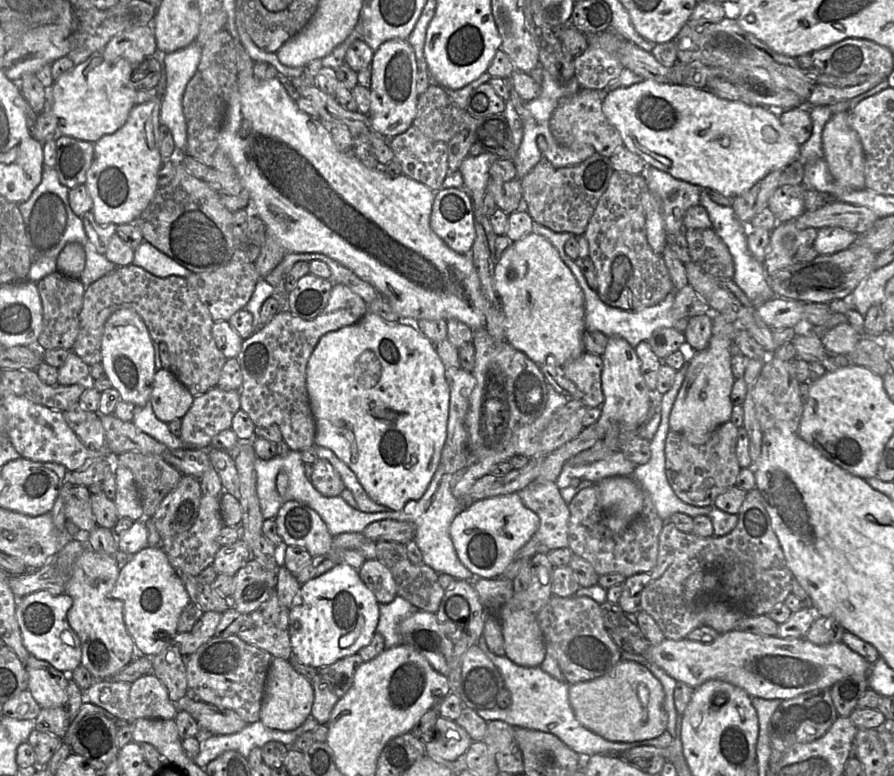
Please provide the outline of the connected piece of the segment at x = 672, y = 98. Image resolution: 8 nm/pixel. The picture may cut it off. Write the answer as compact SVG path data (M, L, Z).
M645 79L629 87L610 91L603 99L602 110L608 122L619 131L624 146L649 166L730 198L746 192L770 172L798 160L800 154L800 144L782 125L779 111L762 105L722 99L705 89L689 85Z

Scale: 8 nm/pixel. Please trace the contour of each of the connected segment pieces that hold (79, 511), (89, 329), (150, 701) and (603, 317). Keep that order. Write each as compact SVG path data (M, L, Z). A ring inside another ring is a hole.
M72 486L65 501L66 520L70 520L80 530L88 532L97 526L90 506L90 495L86 486Z
M130 264L117 266L86 287L80 312L79 333L72 352L87 365L101 363L104 326L117 310L132 309L146 324L153 342L164 343L170 352L170 367L176 378L194 396L217 386L227 361L212 336L214 321L187 280L177 275L157 277L141 267Z
M152 673L131 684L129 702L134 718L174 720L178 704L169 698L165 685Z
M533 221L532 224L532 232L542 235L546 237L551 244L557 249L561 259L563 262L568 266L568 268L571 270L572 274L574 275L575 279L577 280L579 286L581 287L583 293L584 293L584 312L585 312L585 329L590 330L590 331L600 331L603 334L605 334L607 337L612 337L612 336L620 336L627 340L629 344L631 344L632 347L635 347L637 344L639 344L641 341L647 341L651 335L653 334L654 331L656 331L659 328L663 327L674 327L677 330L681 331L684 333L687 325L688 325L688 318L676 318L675 311L673 310L673 303L674 303L674 297L675 297L675 292L673 291L670 293L662 302L660 302L657 305L654 306L649 306L641 309L636 309L636 310L622 310L619 308L615 308L612 306L609 306L605 304L598 296L597 292L592 289L588 282L586 281L581 269L576 265L575 259L570 258L564 251L564 245L565 242L570 239L572 236L576 235L583 235L583 234L573 234L570 232L555 232L552 231L545 226L535 223Z

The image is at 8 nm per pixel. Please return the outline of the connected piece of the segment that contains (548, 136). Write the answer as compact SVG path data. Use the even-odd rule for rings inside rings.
M538 64L528 72L540 86L540 94L537 98L528 102L517 102L515 109L519 114L523 125L523 138L513 158L516 168L516 178L524 177L541 159L548 160L554 167L562 168L580 164L595 153L592 145L585 145L579 149L569 149L560 146L549 129L549 121L559 101L564 97L571 96L580 90L580 85L575 77L565 84L560 84L548 73L548 71Z

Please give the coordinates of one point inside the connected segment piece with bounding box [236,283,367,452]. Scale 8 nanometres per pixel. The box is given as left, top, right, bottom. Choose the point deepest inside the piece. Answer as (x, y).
(273, 360)

